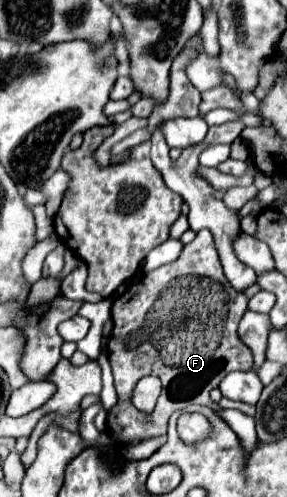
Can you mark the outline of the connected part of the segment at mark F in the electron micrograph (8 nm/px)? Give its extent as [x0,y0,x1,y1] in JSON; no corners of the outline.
[106,230,252,446]

